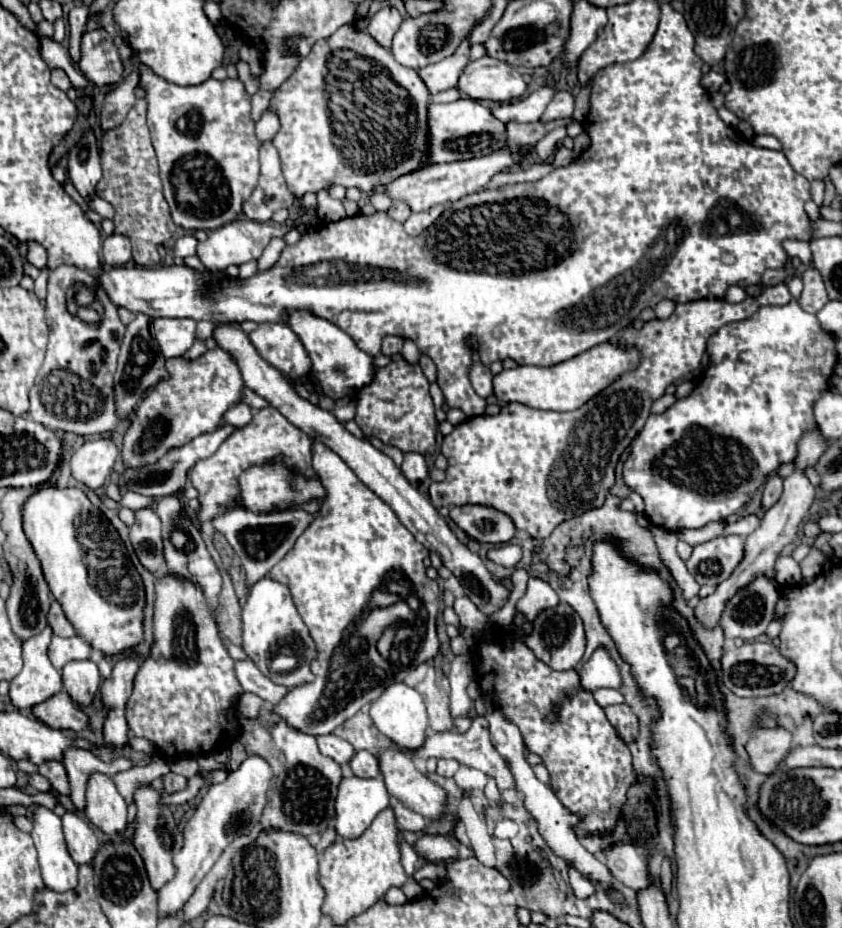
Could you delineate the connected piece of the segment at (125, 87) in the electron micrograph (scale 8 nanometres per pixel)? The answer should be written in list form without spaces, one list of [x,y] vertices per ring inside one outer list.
[[[132,70],[122,84],[118,84],[112,92],[106,94],[106,100],[104,100],[104,106],[102,106],[102,114],[100,114],[104,132],[124,122],[130,106],[134,106],[134,102],[136,102],[134,90],[138,86],[140,86],[140,72]]]

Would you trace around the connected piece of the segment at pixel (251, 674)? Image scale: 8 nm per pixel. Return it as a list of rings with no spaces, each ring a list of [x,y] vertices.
[[[248,660],[236,662],[236,676],[244,692],[252,692],[270,704],[278,704],[290,692],[288,686],[272,682],[258,670],[258,666],[254,666],[254,662],[248,662]]]

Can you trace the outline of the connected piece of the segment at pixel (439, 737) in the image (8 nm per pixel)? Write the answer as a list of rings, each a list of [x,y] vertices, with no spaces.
[[[480,696],[480,698],[476,698],[476,712],[478,712],[478,716],[474,718],[474,722],[472,722],[472,726],[470,726],[470,730],[468,730],[466,734],[454,734],[454,732],[444,732],[444,734],[442,734],[442,732],[438,732],[438,734],[426,738],[426,742],[422,744],[422,750],[402,750],[402,752],[410,754],[410,756],[416,756],[416,758],[424,758],[424,760],[428,760],[428,758],[432,758],[432,756],[436,756],[436,758],[454,758],[454,760],[458,760],[460,764],[478,768],[478,770],[482,770],[484,774],[496,778],[496,784],[498,784],[500,790],[514,788],[514,778],[512,778],[510,768],[506,766],[506,762],[502,760],[502,756],[494,750],[494,746],[492,746],[492,742],[490,742],[488,722],[486,722],[486,718],[484,718],[484,714],[490,710],[490,706],[492,706],[490,696]]]

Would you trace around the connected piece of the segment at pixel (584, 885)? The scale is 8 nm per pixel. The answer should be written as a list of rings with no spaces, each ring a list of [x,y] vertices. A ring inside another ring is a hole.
[[[570,866],[570,884],[572,884],[572,890],[578,898],[588,898],[590,894],[596,892],[596,884],[590,882],[586,876],[582,876],[578,870],[574,870]]]

